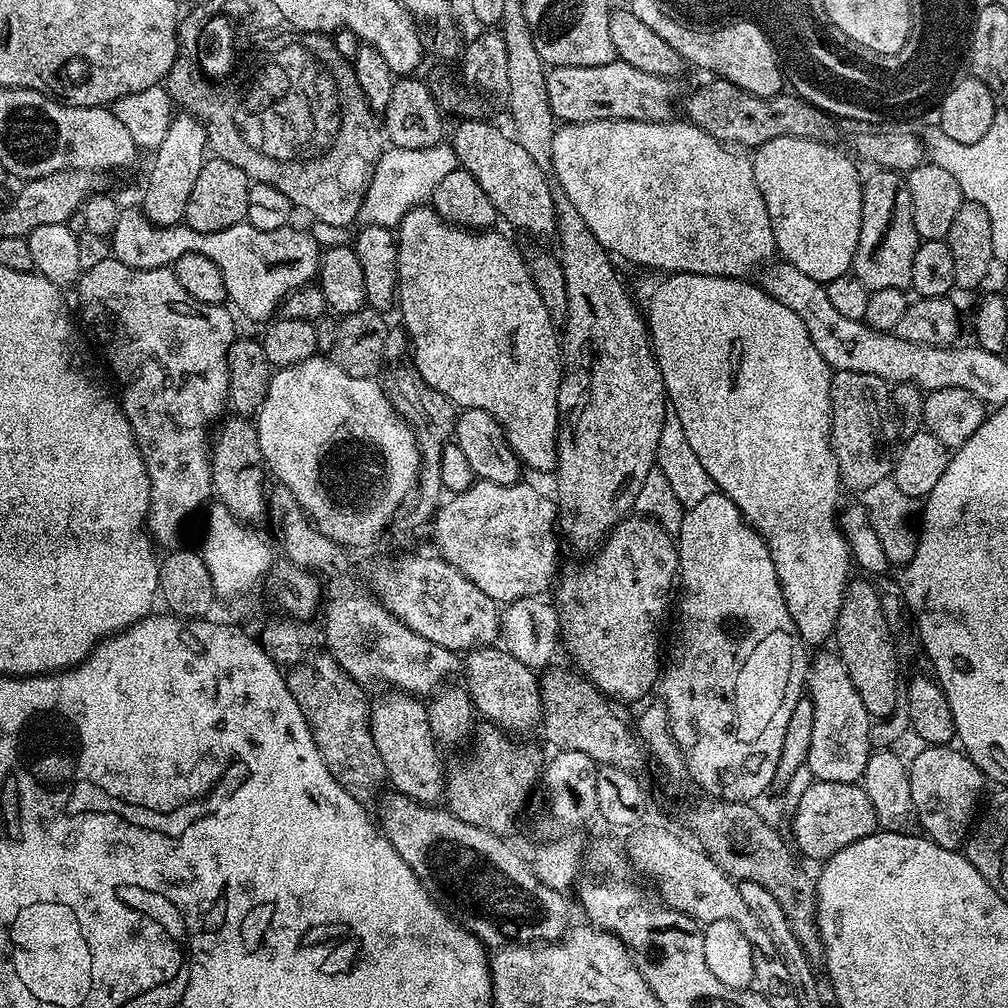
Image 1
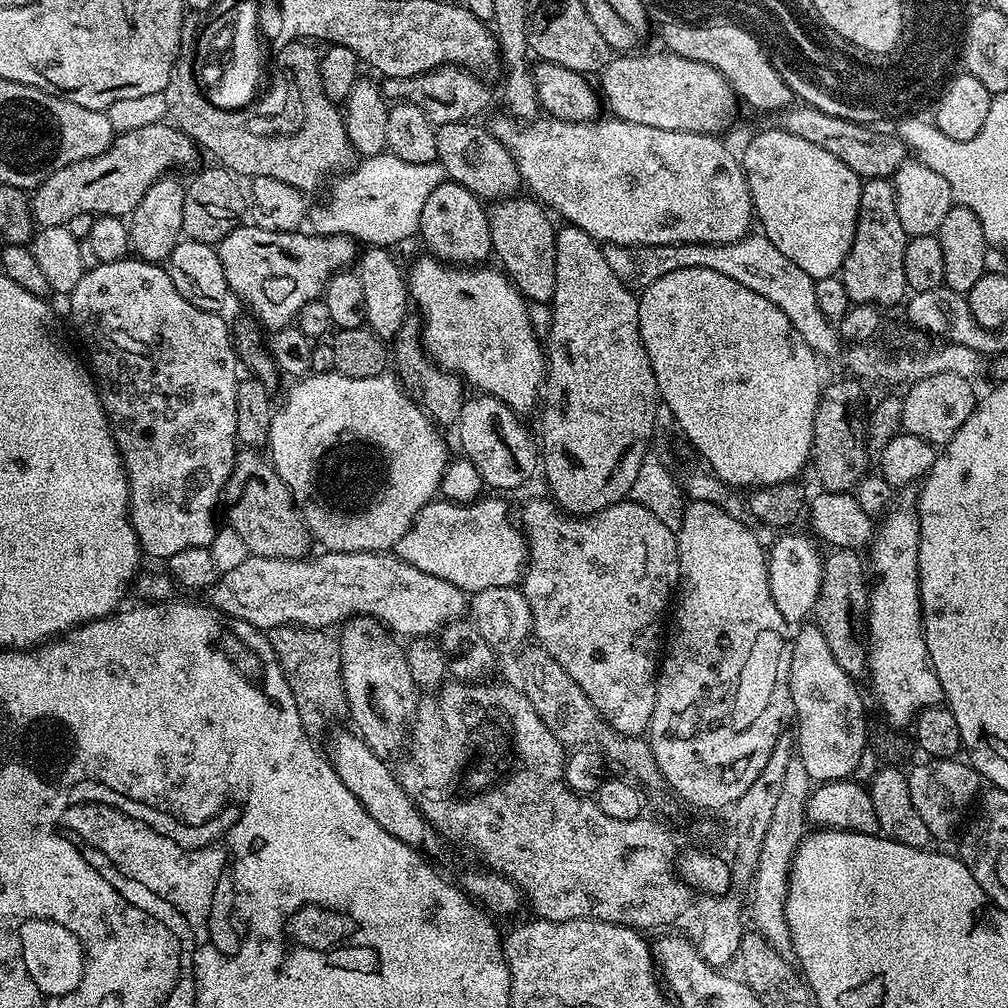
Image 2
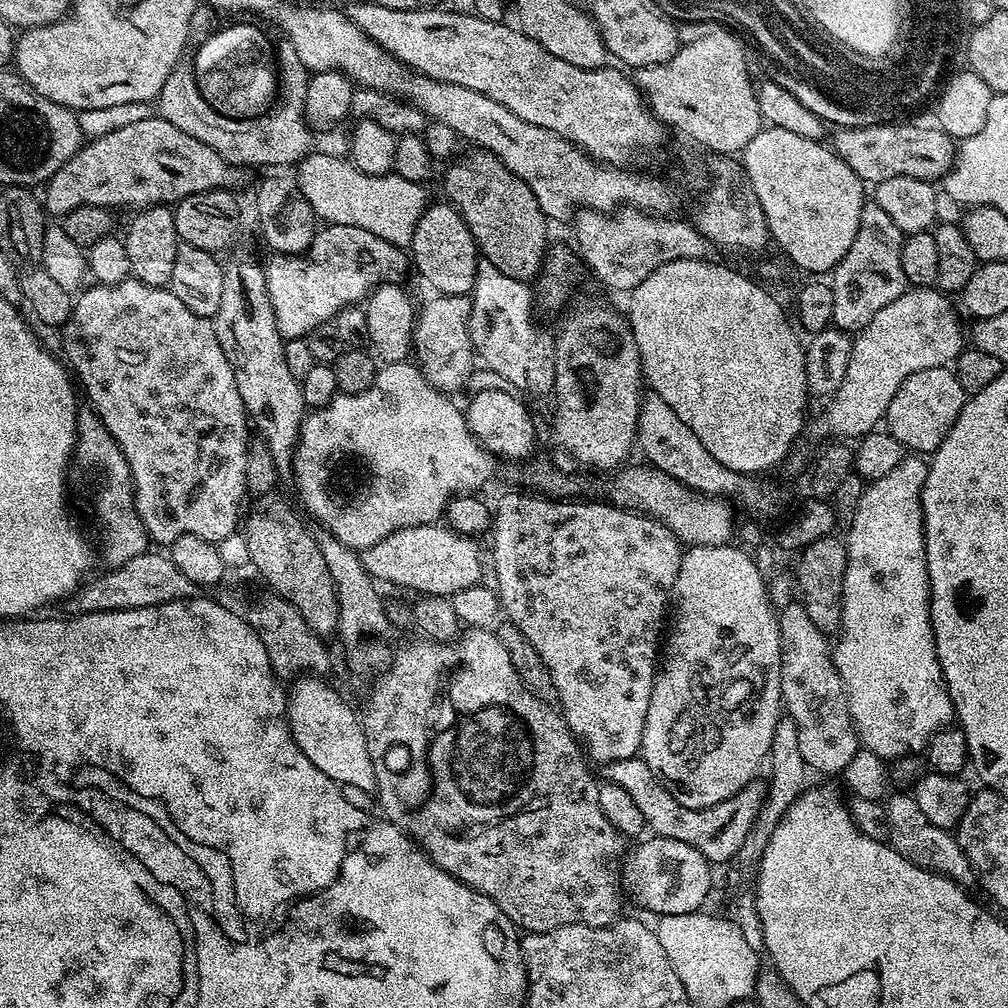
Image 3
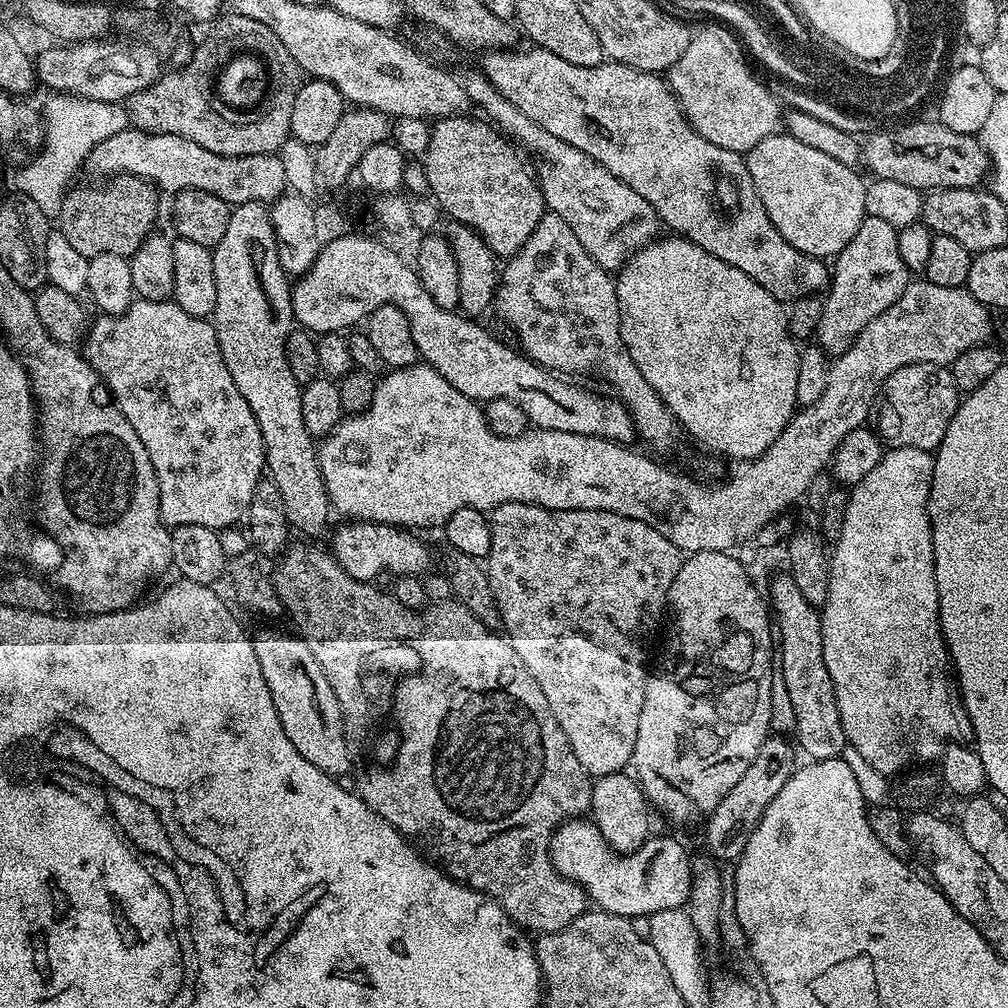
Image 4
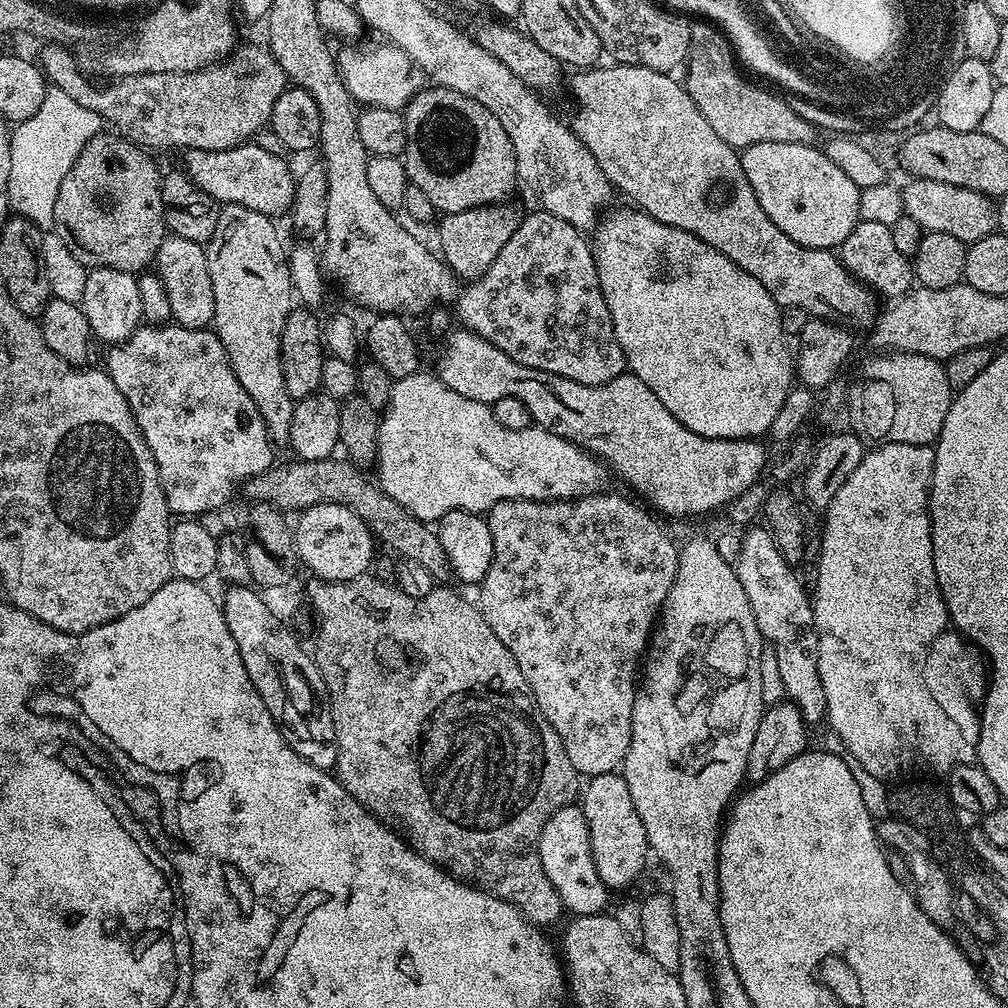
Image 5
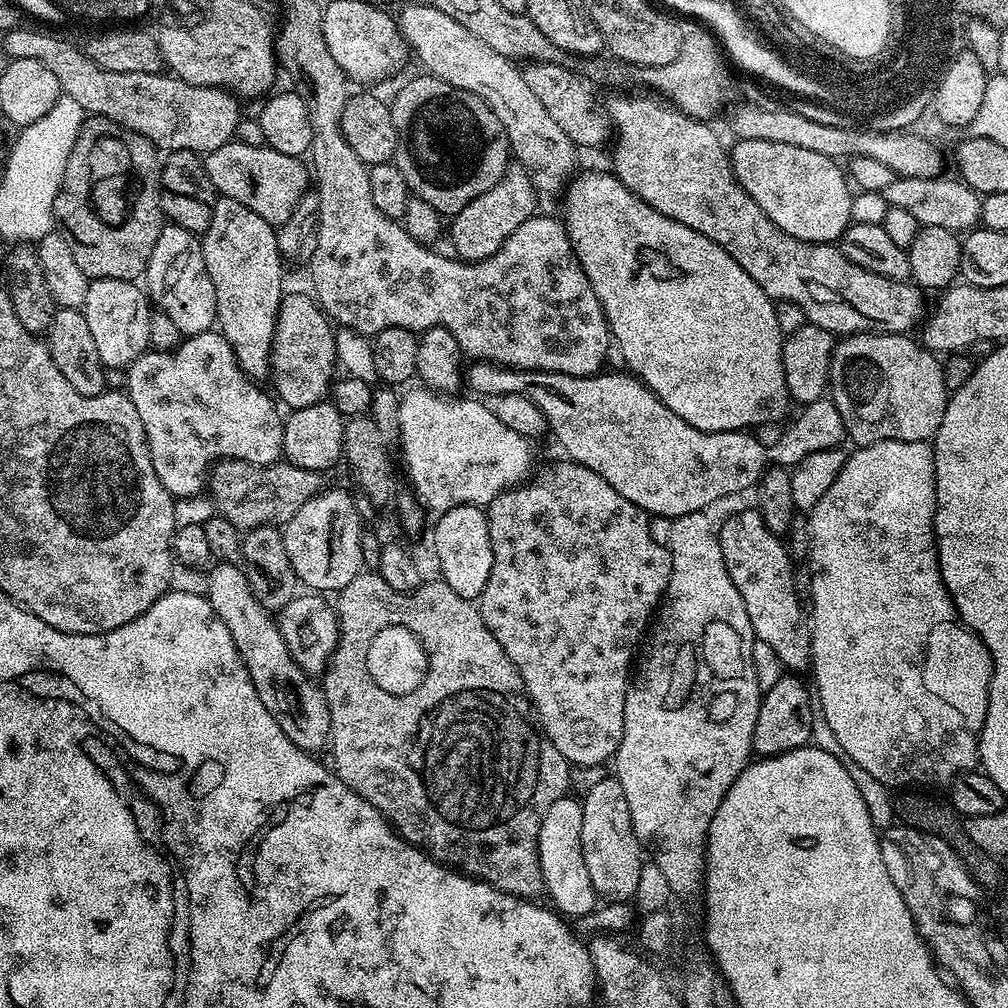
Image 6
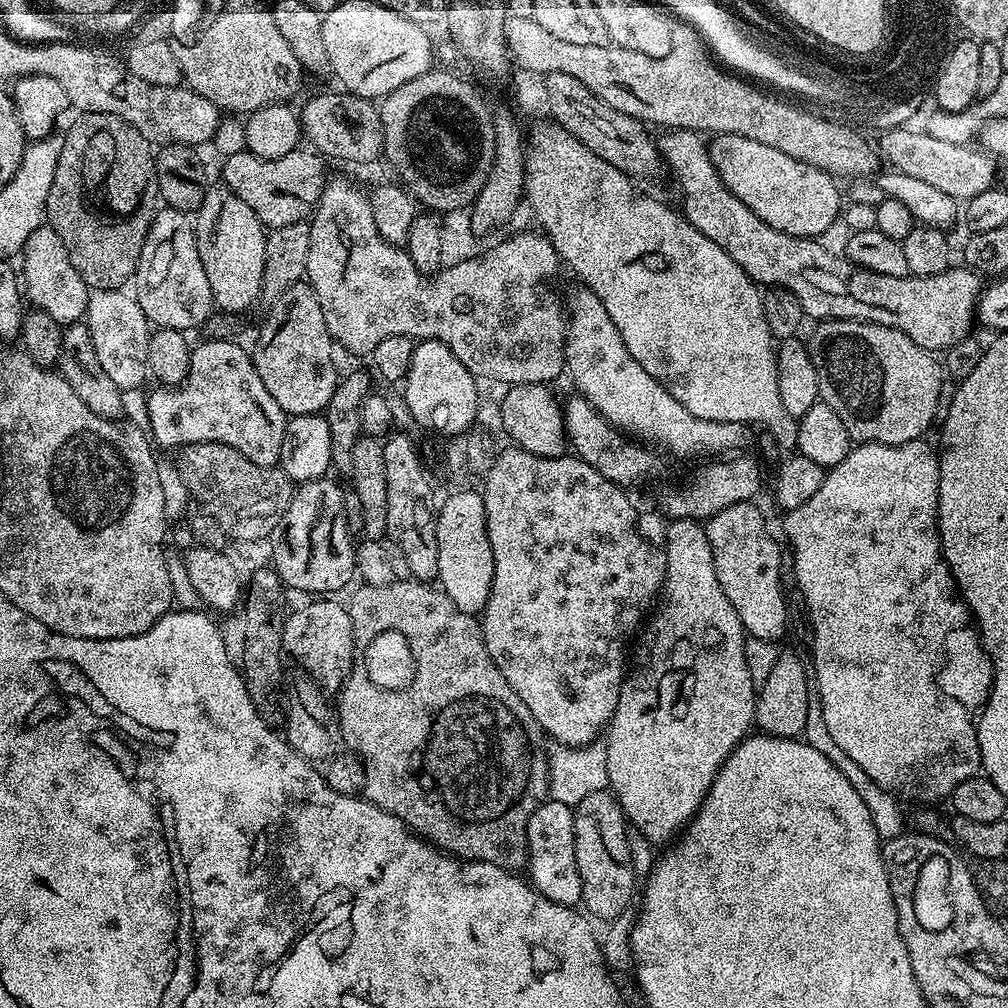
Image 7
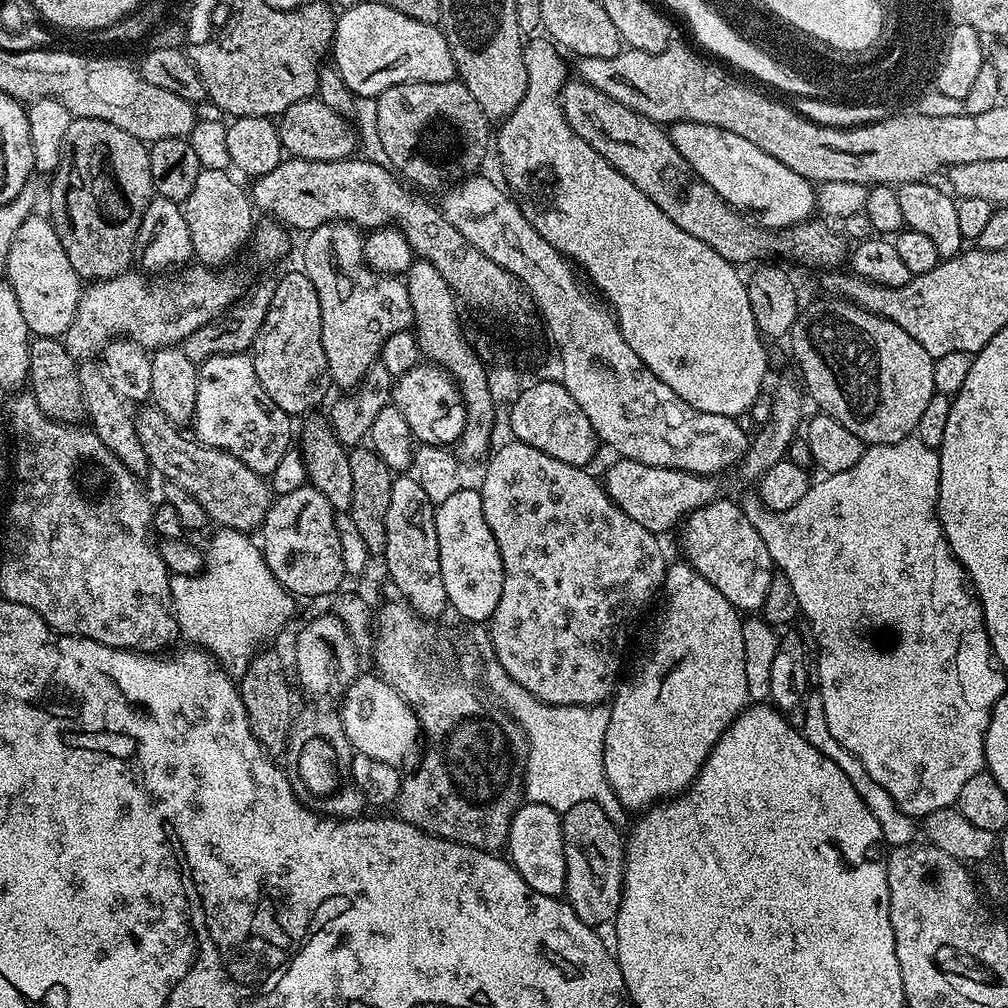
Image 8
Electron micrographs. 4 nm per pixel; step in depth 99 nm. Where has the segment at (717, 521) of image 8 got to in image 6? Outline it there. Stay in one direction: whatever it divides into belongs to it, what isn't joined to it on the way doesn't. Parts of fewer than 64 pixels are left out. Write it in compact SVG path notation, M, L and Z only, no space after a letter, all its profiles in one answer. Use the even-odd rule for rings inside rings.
M756 510L734 513L724 525L719 525L718 535L730 582L738 586L738 594L746 602L753 637L766 642L789 673L803 673L803 668L805 671L812 663L812 633L805 609L800 609L800 596L792 577L794 563L785 541L769 530Z

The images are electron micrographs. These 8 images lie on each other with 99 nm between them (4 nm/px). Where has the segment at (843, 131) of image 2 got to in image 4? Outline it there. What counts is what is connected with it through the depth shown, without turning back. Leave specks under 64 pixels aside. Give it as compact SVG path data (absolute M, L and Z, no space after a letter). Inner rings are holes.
M920 118L873 131L868 138L862 144L862 164L877 180L902 182L921 190L979 189L990 176L988 152L979 139L973 134L958 134L958 130L950 130L945 124Z

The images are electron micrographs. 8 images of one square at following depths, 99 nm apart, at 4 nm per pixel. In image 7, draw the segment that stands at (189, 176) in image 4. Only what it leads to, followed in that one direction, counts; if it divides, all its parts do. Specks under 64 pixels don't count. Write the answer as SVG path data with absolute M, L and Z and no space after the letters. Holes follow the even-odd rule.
M247 150L225 156L222 160L223 187L238 194L238 198L242 198L242 202L246 202L246 206L250 206L250 210L254 210L254 214L258 214L260 221L269 229L299 224L315 209L326 183L325 161L315 151L302 151L292 151L273 161L267 161Z

